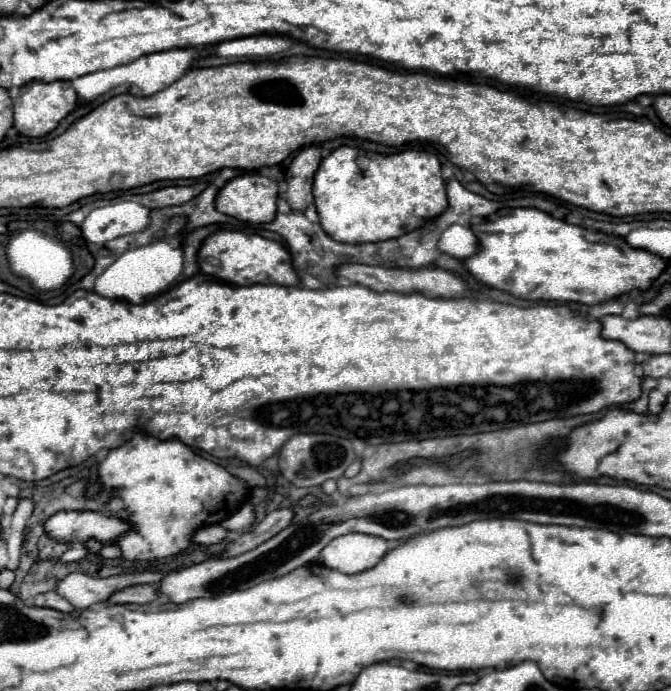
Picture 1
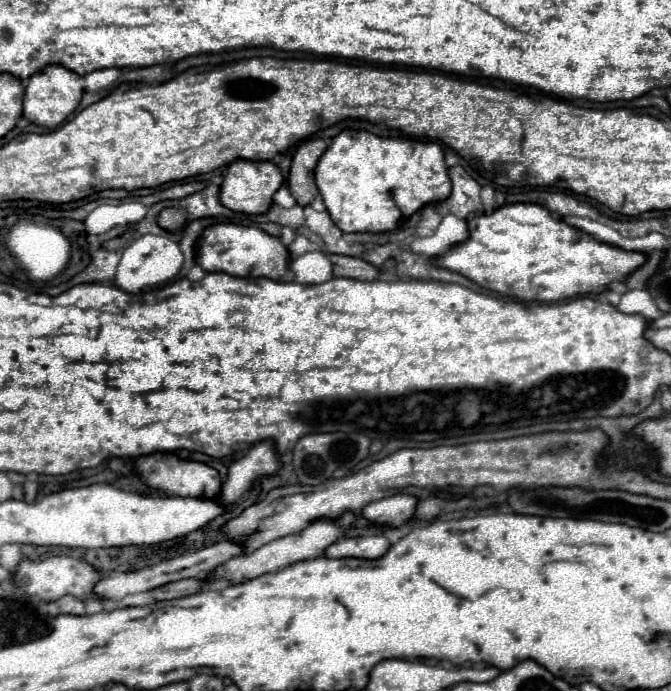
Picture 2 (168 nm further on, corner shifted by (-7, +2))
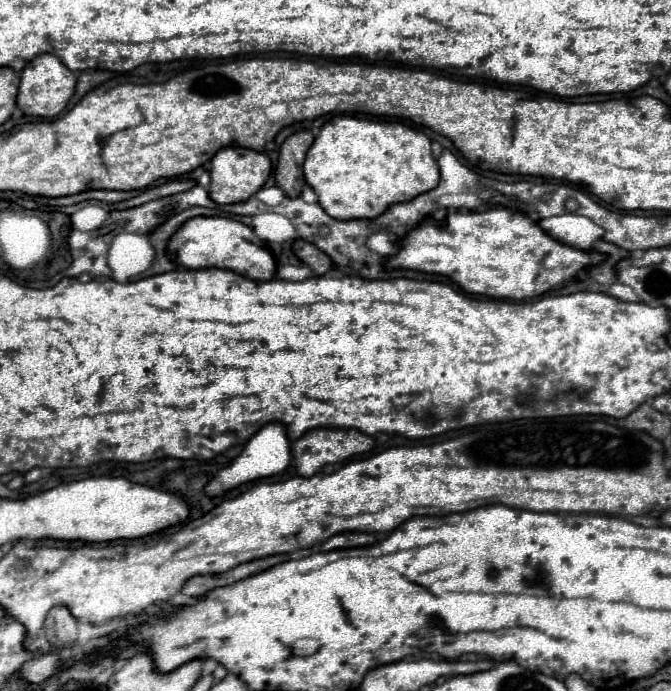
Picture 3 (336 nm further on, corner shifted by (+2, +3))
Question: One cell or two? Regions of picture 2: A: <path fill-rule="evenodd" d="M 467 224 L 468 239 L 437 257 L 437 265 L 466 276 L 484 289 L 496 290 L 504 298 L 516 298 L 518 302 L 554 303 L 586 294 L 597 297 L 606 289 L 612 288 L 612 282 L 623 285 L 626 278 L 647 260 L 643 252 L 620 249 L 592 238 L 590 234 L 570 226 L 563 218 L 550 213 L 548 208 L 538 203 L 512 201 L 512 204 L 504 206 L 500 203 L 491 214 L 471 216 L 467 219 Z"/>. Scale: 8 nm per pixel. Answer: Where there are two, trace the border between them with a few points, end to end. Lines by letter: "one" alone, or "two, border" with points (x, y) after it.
A: one

